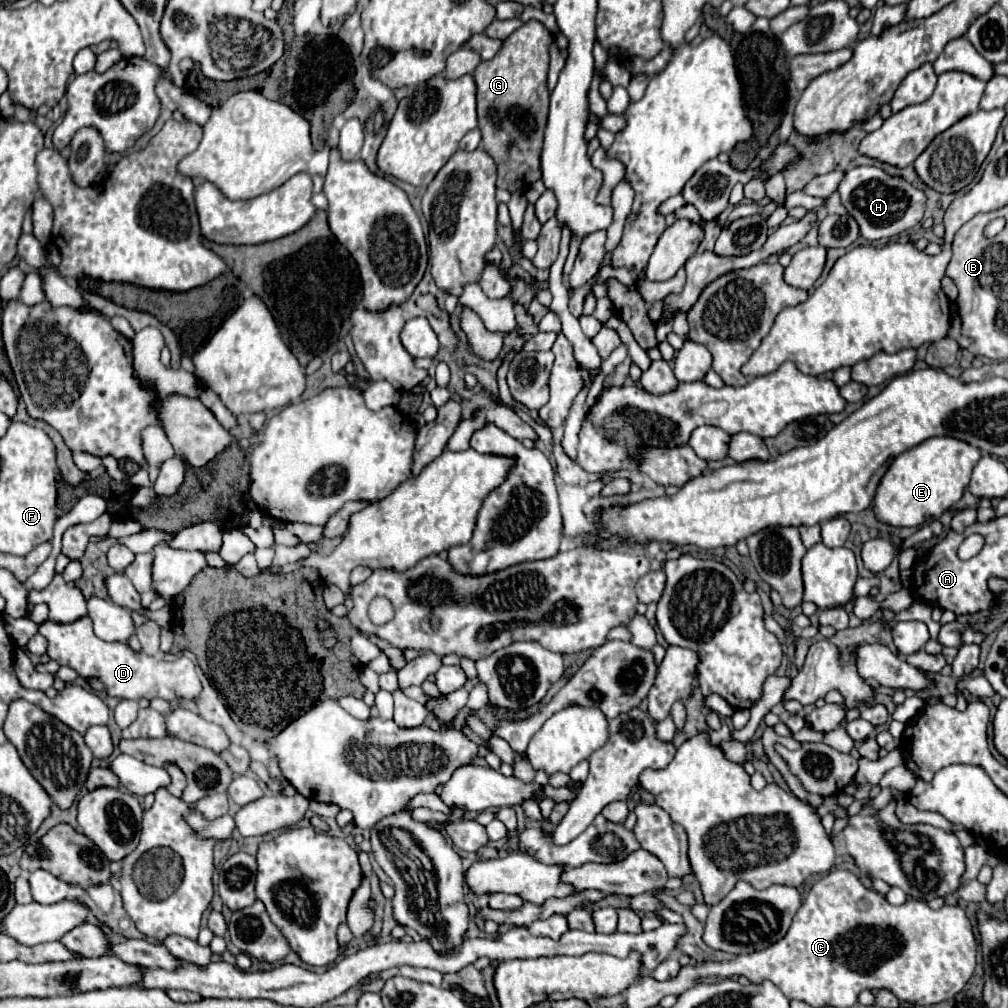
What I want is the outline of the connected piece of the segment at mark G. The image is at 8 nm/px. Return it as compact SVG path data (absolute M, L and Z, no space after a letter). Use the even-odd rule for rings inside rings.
M524 22L516 32L512 32L512 36L508 36L508 40L502 42L500 52L496 52L492 60L480 62L474 72L482 150L486 150L498 166L496 186L510 192L524 192L540 178L540 148L544 142L550 102L546 74L552 42L554 36L542 22ZM510 142L514 142L512 152L506 148Z

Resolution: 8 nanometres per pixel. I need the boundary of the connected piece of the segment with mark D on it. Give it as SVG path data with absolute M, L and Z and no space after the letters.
M88 616L70 624L46 620L38 632L48 638L50 660L56 660L60 666L70 666L80 678L98 678L104 684L104 692L108 696L128 700L164 698L172 702L178 698L198 700L202 692L200 678L190 658L180 656L172 662L166 662L152 658L144 652L134 652L126 642L104 642L94 634L92 620Z

